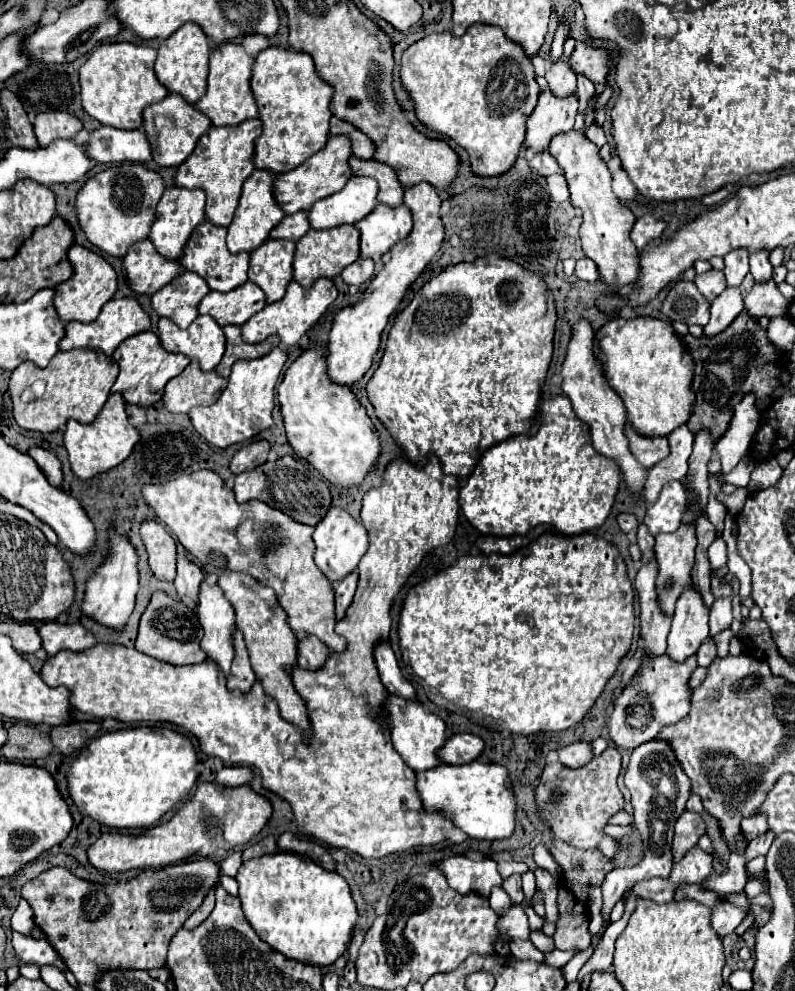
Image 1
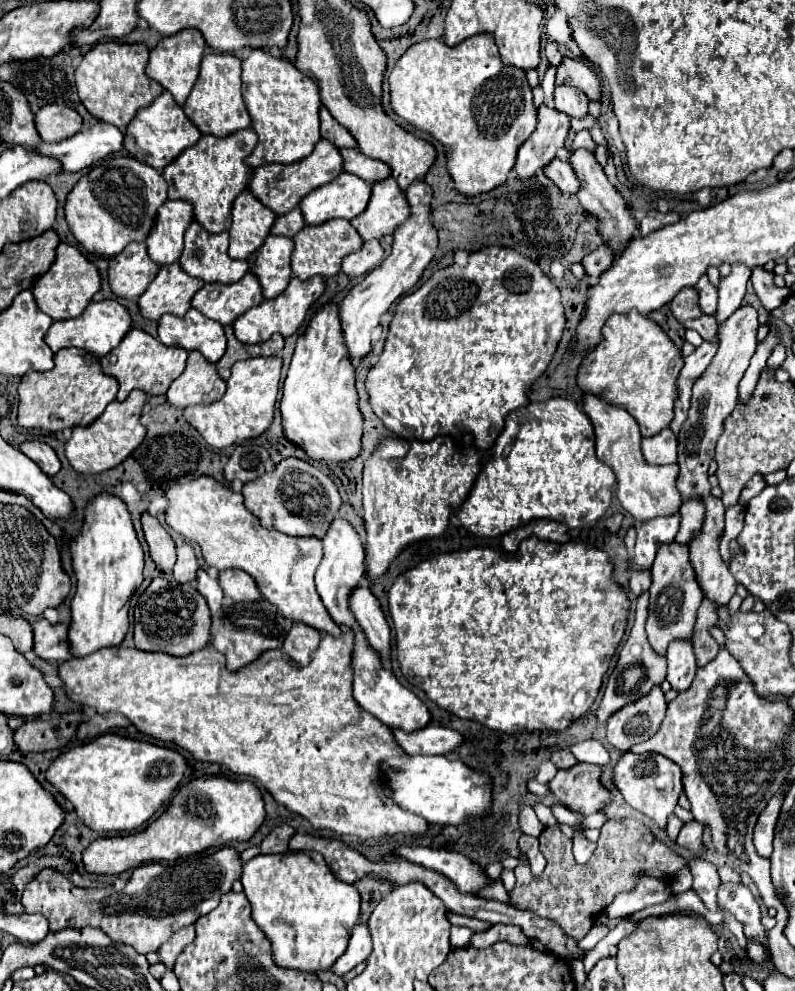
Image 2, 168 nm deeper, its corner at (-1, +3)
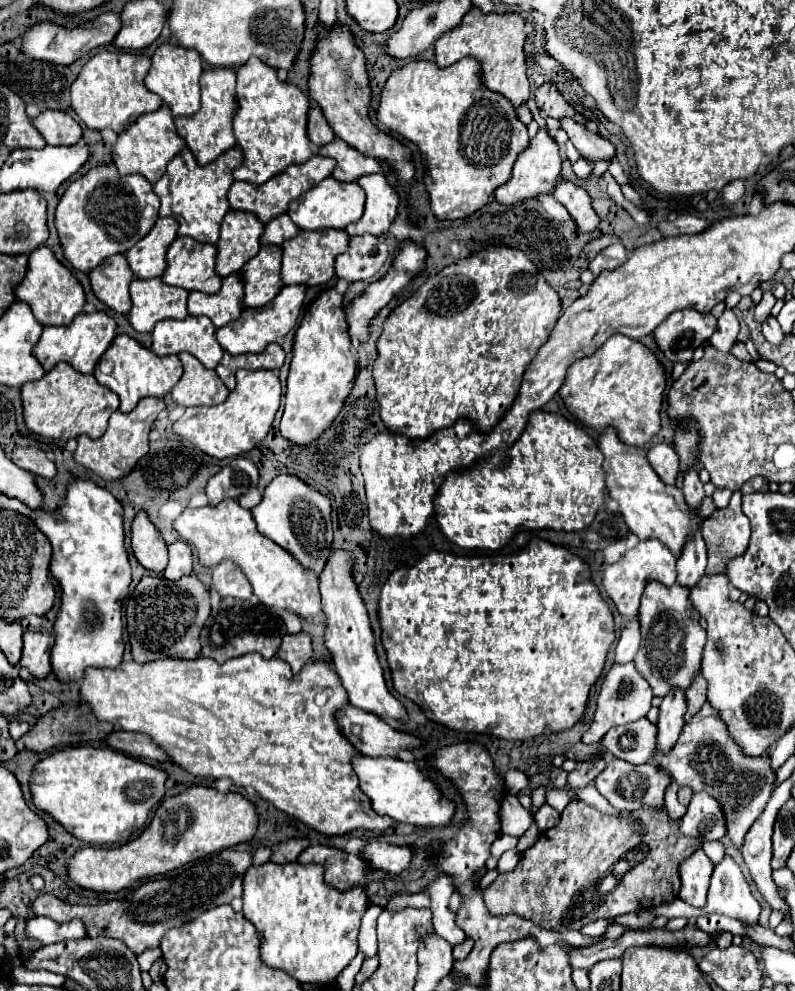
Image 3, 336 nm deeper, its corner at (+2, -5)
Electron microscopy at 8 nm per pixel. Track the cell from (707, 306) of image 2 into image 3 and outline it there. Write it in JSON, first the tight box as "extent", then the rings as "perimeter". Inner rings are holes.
{"extent":[653,310,717,362],"perimeter":[[[677,310],[669,316],[669,322],[657,326],[653,340],[667,360],[691,362],[693,350],[705,344],[717,330],[717,318],[713,314],[701,314],[697,310]]]}

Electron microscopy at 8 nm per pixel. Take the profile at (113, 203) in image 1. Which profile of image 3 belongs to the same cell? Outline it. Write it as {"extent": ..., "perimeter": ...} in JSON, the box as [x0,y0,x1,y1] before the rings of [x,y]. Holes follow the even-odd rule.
{"extent":[55,164,159,272],"perimeter":[[[113,164],[91,168],[69,184],[55,210],[55,228],[63,254],[73,268],[91,272],[107,256],[123,254],[145,238],[159,216],[157,210],[159,198],[153,194],[151,182],[141,174],[123,176]]]}

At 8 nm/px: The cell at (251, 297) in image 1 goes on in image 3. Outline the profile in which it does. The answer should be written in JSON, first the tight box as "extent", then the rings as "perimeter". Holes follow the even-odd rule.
{"extent":[189,274,245,328],"perimeter":[[[229,274],[223,278],[223,286],[217,294],[203,294],[203,292],[189,292],[189,314],[193,316],[209,316],[215,328],[221,328],[233,320],[237,320],[245,306],[243,306],[243,282],[239,274]]]}

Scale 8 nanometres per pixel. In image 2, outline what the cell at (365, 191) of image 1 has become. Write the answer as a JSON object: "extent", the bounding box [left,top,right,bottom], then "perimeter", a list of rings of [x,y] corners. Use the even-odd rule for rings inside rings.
{"extent":[300,172,372,224],"perimeter":[[[342,172],[332,182],[316,188],[300,202],[300,210],[306,224],[324,224],[332,218],[352,220],[358,216],[370,200],[372,186],[356,174]]]}

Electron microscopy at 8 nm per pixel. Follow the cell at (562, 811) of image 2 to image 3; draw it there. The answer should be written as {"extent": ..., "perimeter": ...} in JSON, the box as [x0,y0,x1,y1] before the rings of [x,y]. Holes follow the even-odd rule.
{"extent":[537,806,559,832],"perimeter":[[[543,806],[539,812],[537,812],[537,824],[539,824],[539,830],[541,832],[547,832],[549,828],[557,826],[559,822],[559,812],[553,810],[551,806]]]}

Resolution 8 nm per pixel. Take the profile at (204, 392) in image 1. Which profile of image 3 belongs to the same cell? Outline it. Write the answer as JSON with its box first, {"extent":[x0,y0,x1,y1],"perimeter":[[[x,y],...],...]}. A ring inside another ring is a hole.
{"extent":[171,352,229,406],"perimeter":[[[187,352],[177,354],[183,364],[183,376],[173,386],[171,396],[179,406],[217,406],[227,400],[229,390],[219,380],[215,370],[207,370]]]}

